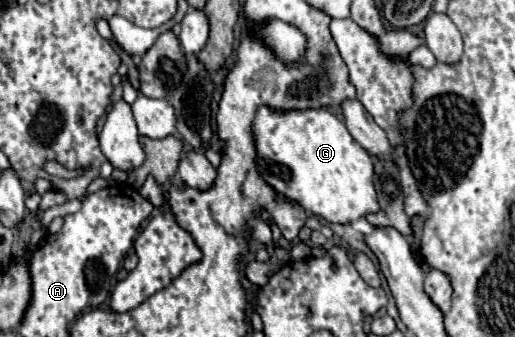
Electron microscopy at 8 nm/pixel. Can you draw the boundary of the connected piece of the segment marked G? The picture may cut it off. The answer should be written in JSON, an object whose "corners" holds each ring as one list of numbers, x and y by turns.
{"corners":[[261,106,253,122,255,142,257,142,257,166,259,174,267,184,271,184,283,196,297,200,305,210,327,222,349,224,371,212,379,212,377,192,373,184,373,160,367,150,363,150,349,134,345,122,325,108,301,110,301,112,275,112]]}

